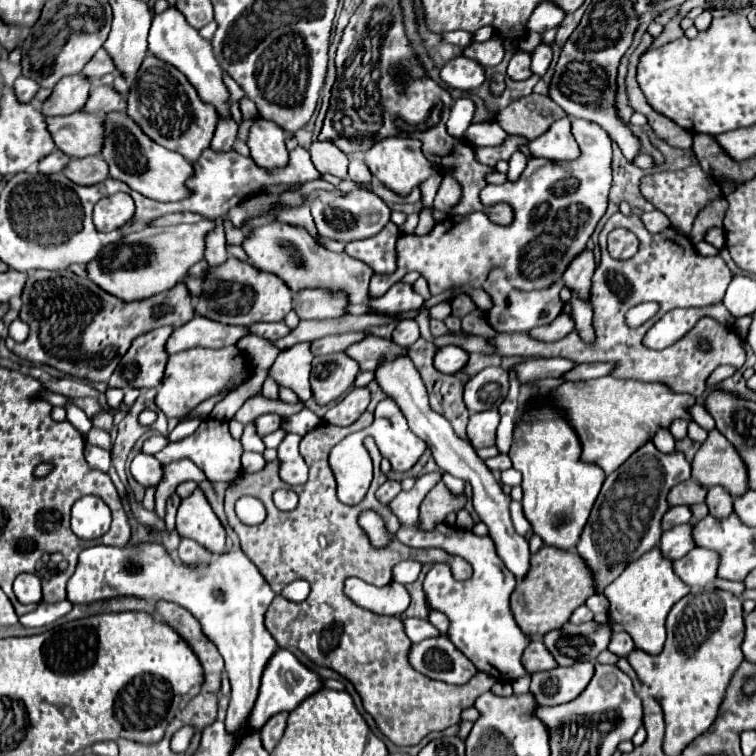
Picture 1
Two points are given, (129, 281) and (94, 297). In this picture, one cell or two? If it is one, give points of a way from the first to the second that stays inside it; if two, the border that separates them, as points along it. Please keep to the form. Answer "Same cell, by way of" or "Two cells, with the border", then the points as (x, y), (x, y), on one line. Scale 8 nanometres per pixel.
Two cells, with the border (87, 276), (94, 284), (102, 288), (104, 292), (109, 292), (111, 295), (117, 296), (126, 302), (133, 302), (134, 300), (153, 296)

